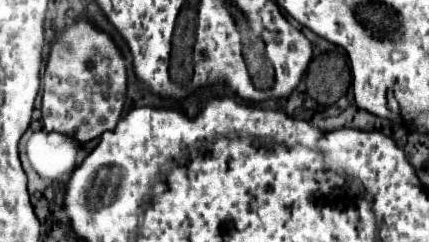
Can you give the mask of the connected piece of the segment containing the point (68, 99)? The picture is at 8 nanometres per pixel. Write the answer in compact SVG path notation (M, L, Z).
M84 20L74 22L52 44L42 74L42 122L48 132L62 132L80 142L112 130L126 98L126 60L114 42Z

